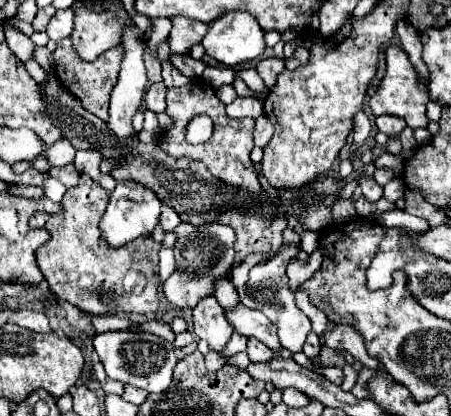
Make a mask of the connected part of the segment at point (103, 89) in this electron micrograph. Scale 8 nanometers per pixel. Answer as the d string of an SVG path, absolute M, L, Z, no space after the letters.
M63 39L57 43L57 49L53 53L53 61L55 61L55 73L59 77L59 81L77 97L81 99L83 107L87 111L91 111L93 115L97 115L99 119L107 119L109 117L109 95L111 95L111 89L115 87L117 83L117 75L119 75L119 65L121 65L121 59L123 59L123 53L125 49L119 45L119 47L113 47L109 51L105 51L105 55L97 57L97 61L83 61L77 53L75 53L75 47L71 43L71 39Z

